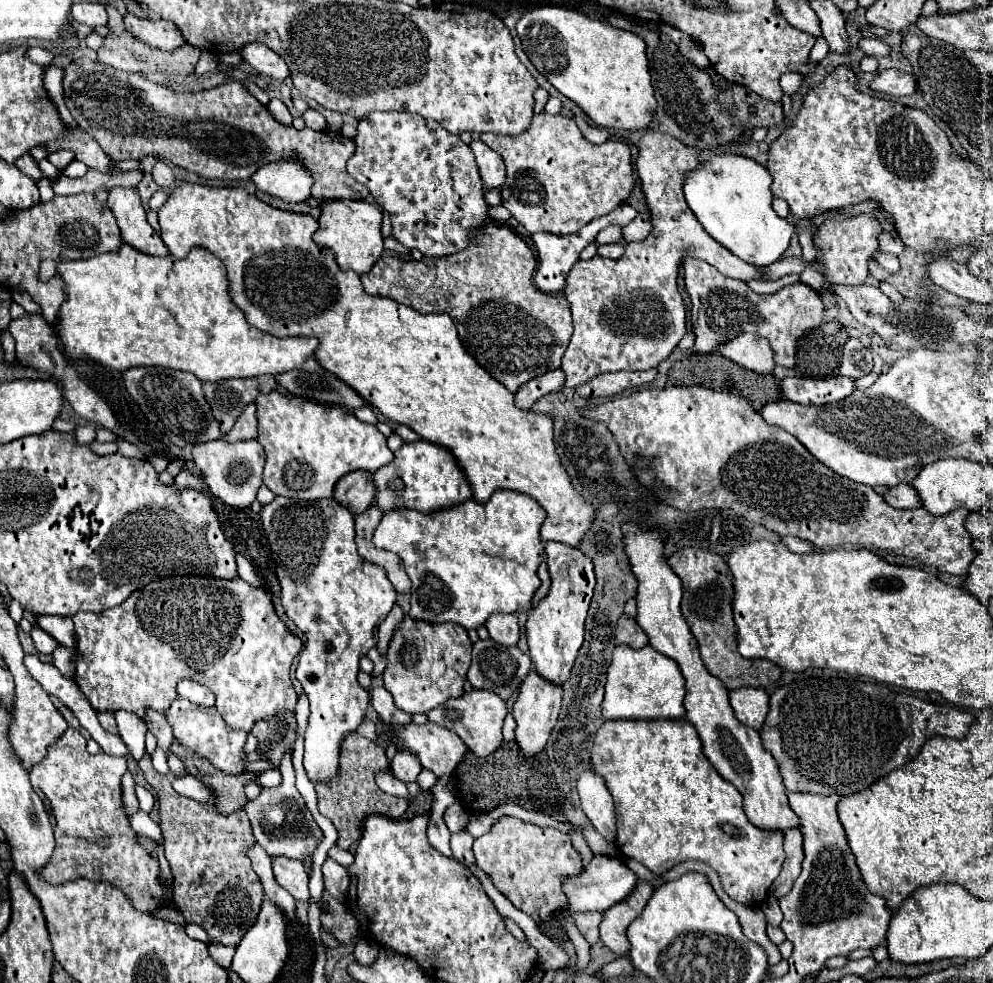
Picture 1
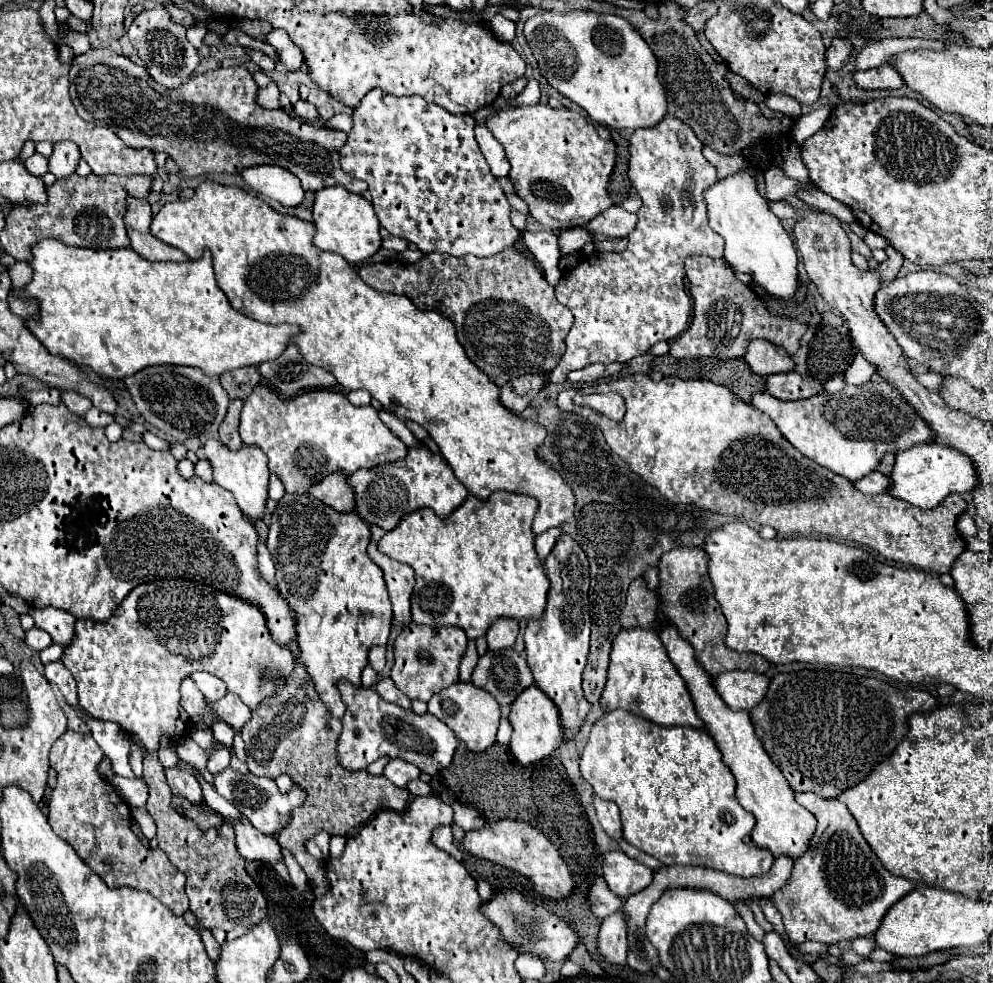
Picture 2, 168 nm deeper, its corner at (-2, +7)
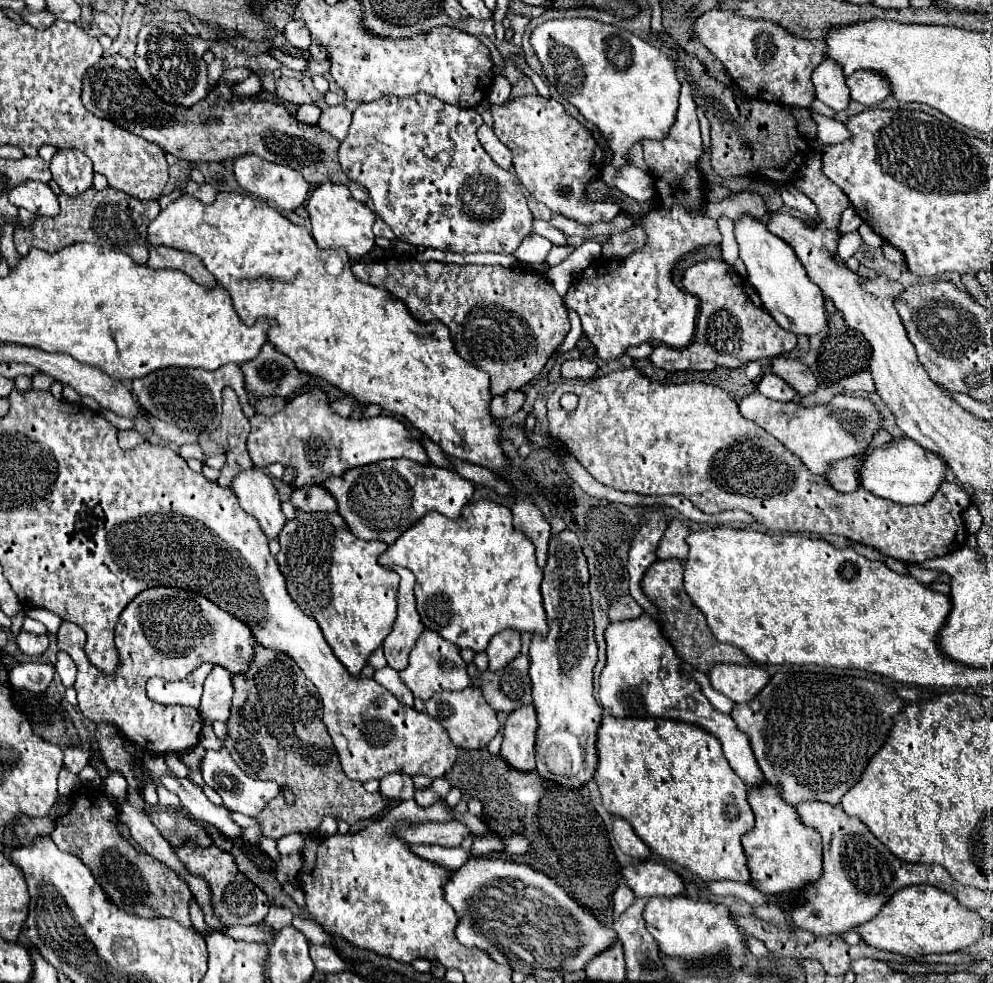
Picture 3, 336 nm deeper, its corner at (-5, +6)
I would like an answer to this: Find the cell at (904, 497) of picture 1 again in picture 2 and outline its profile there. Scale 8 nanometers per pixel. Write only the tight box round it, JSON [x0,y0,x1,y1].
[854,470,890,494]

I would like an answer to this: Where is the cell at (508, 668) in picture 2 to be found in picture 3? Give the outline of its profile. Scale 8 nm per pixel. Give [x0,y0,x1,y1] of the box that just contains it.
[467,655,531,713]

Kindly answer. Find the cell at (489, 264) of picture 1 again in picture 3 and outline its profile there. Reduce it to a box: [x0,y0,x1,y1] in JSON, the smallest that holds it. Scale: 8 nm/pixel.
[353,259,571,395]

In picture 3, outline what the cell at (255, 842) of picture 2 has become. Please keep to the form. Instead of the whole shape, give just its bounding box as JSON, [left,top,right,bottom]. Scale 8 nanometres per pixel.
[143,753,243,839]

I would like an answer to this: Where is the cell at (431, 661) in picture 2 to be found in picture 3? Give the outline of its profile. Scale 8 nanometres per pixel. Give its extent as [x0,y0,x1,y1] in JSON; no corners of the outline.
[399,629,469,701]

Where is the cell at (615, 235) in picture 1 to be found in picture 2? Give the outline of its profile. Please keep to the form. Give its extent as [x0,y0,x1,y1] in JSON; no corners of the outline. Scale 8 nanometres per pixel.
[560,228,592,256]

